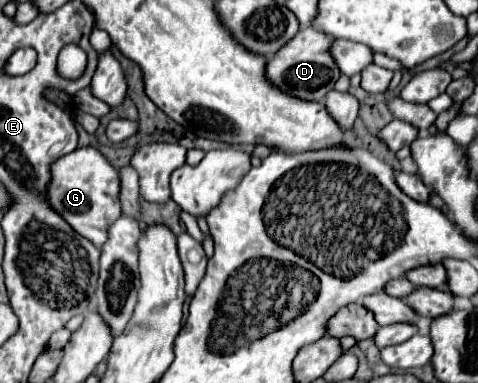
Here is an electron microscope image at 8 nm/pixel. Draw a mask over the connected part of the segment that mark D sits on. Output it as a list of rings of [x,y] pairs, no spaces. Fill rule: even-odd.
[[[307,27],[301,29],[289,43],[285,43],[285,49],[279,49],[265,67],[265,77],[269,79],[271,85],[281,89],[283,93],[291,93],[291,97],[297,97],[301,101],[317,101],[323,103],[325,95],[333,89],[335,81],[339,79],[339,69],[329,55],[329,45],[333,37]]]

